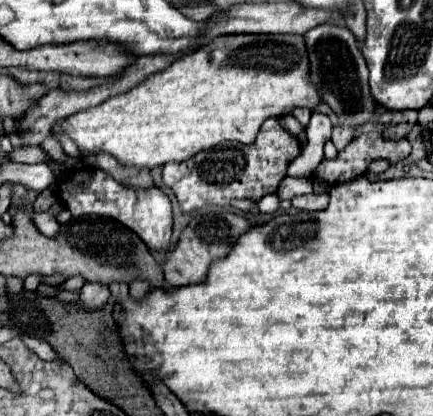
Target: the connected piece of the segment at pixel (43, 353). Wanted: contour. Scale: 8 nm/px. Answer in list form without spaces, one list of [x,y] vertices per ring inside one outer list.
[[[23,337],[23,341],[25,341],[25,345],[27,345],[33,353],[37,353],[43,361],[59,361],[57,353],[55,353],[45,341],[37,341],[37,339],[31,339],[31,337]]]

